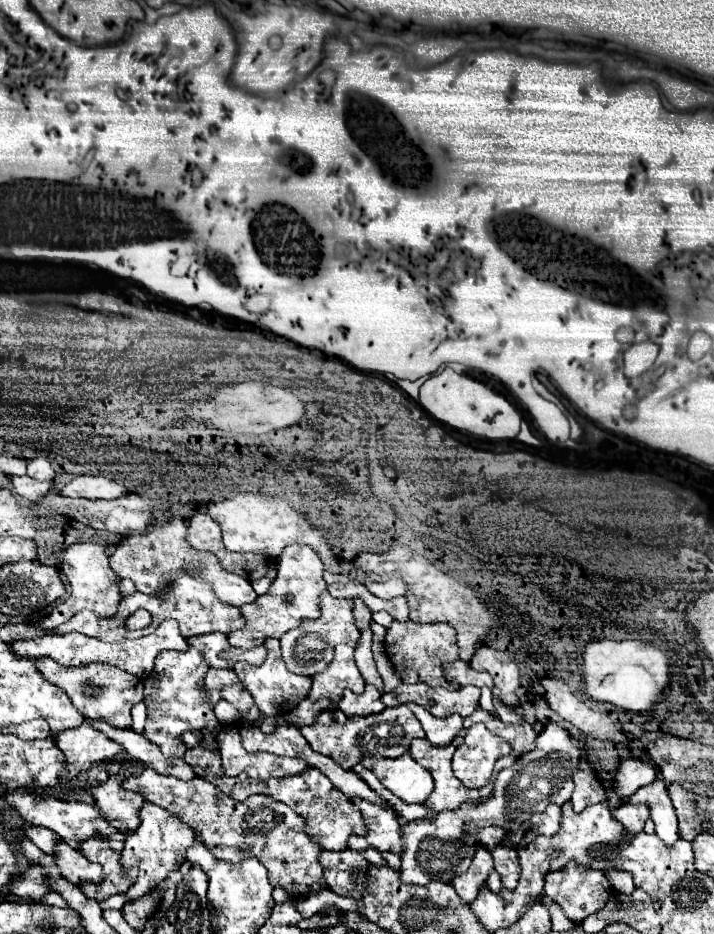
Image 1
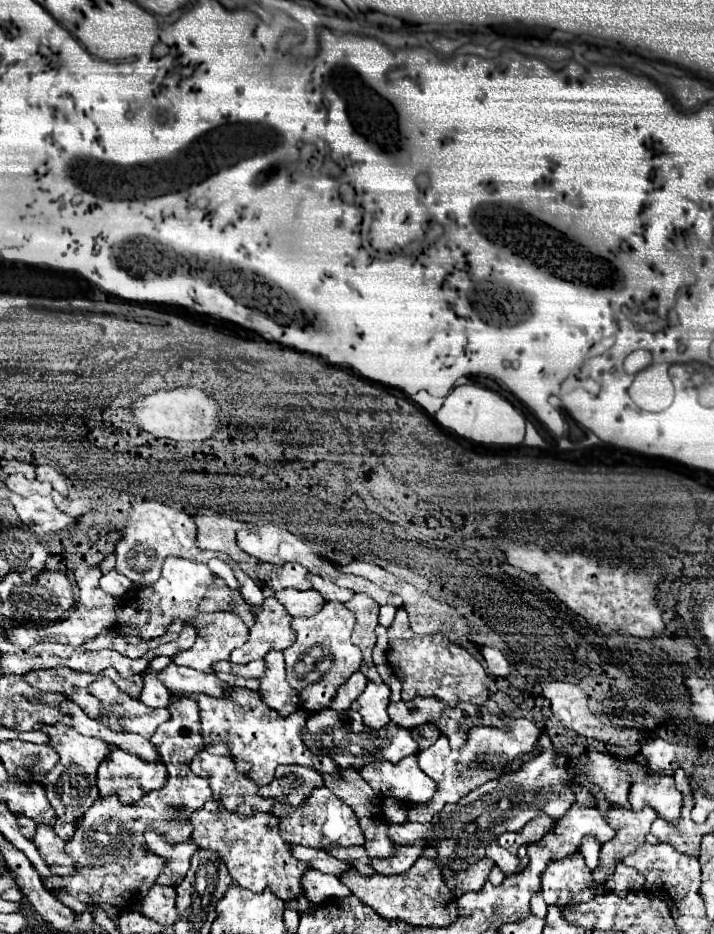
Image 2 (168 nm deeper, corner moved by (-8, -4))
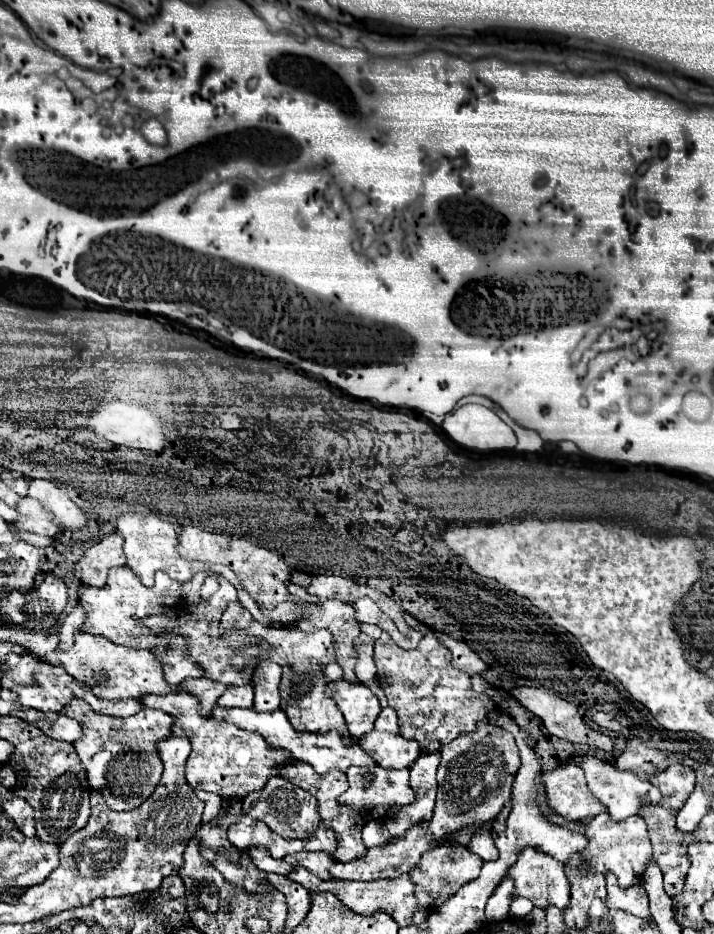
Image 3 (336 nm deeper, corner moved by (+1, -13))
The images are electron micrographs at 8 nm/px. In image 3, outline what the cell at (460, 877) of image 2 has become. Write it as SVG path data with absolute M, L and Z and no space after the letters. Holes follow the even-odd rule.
M441 844L437 848L425 852L423 858L421 858L421 862L409 872L409 876L417 884L417 900L419 900L419 904L425 906L425 908L441 906L463 884L475 880L477 874L481 872L481 866L483 866L483 860L477 858L477 854L473 854L473 852L469 852L467 848L461 848L461 846L457 846L457 850L449 850L449 846Z

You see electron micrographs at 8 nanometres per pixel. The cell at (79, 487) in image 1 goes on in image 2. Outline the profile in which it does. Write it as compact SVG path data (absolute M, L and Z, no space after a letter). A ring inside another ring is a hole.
M52 491L52 499L54 499L56 507L58 507L62 513L70 515L70 517L80 517L82 513L88 511L88 505L86 505L84 501L80 501L80 499L78 499L78 501L70 501L70 499L62 497L58 491Z

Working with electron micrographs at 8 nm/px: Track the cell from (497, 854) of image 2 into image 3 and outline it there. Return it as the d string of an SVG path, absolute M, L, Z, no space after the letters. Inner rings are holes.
M491 832L475 834L473 842L469 842L467 848L469 848L473 854L481 856L483 860L497 860L497 858L499 858L499 852L497 852L497 848L495 848L495 844L493 844Z

